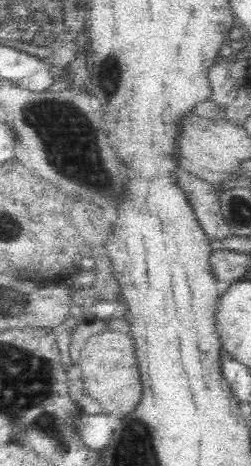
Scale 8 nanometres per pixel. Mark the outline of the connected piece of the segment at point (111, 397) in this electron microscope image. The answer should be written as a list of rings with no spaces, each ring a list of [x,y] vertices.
[[[105,330],[89,337],[76,362],[82,371],[83,392],[104,406],[107,413],[119,417],[135,409],[142,396],[142,386],[129,331]]]

